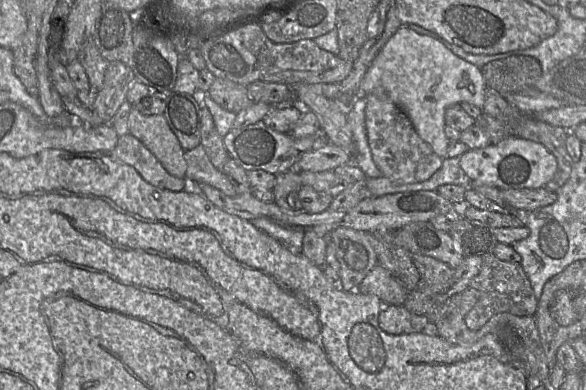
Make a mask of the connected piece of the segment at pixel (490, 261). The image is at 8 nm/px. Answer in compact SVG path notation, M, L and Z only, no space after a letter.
M493 254L481 257L481 271L470 283L471 288L479 291L480 299L466 316L467 327L470 330L477 331L493 316L500 313L510 313L516 316L534 316L538 308L538 299L521 263L501 261Z

